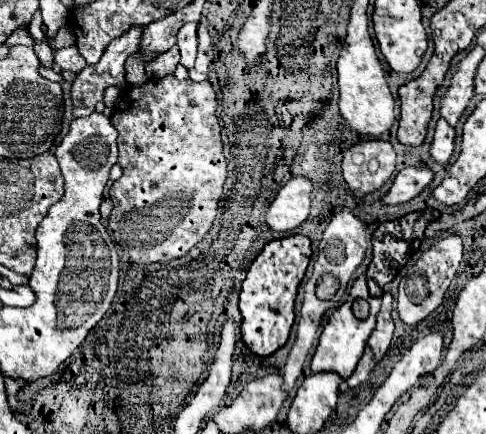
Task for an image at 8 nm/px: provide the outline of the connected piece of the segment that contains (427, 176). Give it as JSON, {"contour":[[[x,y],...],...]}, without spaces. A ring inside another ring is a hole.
{"contour":[[[406,167],[396,175],[390,193],[384,197],[384,201],[390,205],[408,203],[424,187],[428,187],[432,179],[434,179],[434,171],[430,171],[428,167]]]}

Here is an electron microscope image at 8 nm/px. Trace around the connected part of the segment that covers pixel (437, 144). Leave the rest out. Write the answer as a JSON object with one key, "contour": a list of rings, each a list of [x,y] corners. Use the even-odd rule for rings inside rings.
{"contour":[[[440,119],[436,125],[436,133],[434,133],[434,141],[430,147],[430,155],[438,161],[438,163],[446,163],[450,159],[450,155],[454,153],[454,139],[456,139],[456,131],[454,127],[450,127],[450,123],[446,119]]]}

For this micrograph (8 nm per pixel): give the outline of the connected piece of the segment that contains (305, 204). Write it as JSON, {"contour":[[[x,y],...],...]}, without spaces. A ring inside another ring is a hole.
{"contour":[[[292,177],[268,209],[268,227],[280,233],[290,233],[300,227],[310,215],[310,193],[312,183],[306,177]]]}

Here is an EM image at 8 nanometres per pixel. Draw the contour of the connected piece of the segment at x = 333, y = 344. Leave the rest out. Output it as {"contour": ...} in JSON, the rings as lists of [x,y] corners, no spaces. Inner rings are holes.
{"contour":[[[358,277],[358,279],[354,281],[354,285],[352,285],[352,291],[350,291],[346,303],[342,303],[342,305],[332,313],[332,317],[328,319],[328,325],[324,327],[324,331],[322,331],[322,335],[320,335],[316,353],[314,353],[314,357],[312,357],[312,371],[314,371],[314,373],[332,371],[332,373],[338,373],[342,379],[348,379],[348,377],[354,373],[354,369],[356,369],[356,365],[358,365],[358,361],[360,361],[360,357],[362,357],[362,353],[364,353],[366,341],[368,341],[370,333],[372,333],[374,327],[376,327],[376,313],[378,313],[378,311],[380,311],[380,299],[370,297],[368,287],[366,287],[366,277]],[[356,299],[366,299],[366,301],[370,303],[370,315],[368,315],[366,321],[356,319],[354,313],[352,313],[352,303],[354,303]]]}

